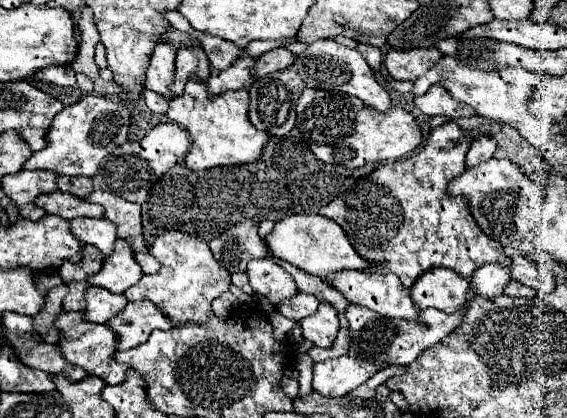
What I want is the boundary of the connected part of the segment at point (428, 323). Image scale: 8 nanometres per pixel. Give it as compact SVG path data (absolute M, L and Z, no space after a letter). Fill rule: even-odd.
M475 288L469 290L467 302L453 314L447 314L437 308L427 308L419 316L417 322L409 320L391 320L385 316L379 316L377 312L371 312L369 308L359 308L357 304L351 304L347 308L347 320L349 320L349 330L351 330L351 348L349 354L361 358L361 360L373 360L373 362L387 362L389 366L397 364L411 364L425 348L431 348L445 336L449 336L459 324L463 322L463 316L467 312L467 306L471 300L475 300Z

